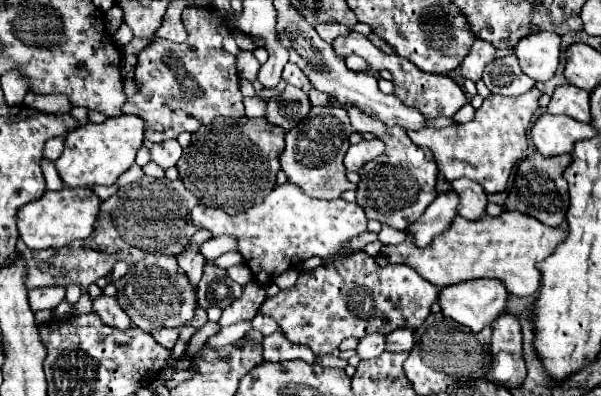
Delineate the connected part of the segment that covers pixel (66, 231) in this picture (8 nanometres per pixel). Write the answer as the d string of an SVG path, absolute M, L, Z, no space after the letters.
M90 189L46 191L40 201L32 201L18 211L18 233L28 249L64 247L76 239L86 239L94 231L94 221L102 201Z

